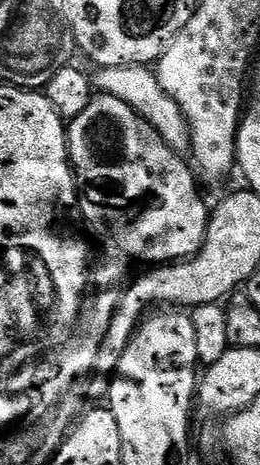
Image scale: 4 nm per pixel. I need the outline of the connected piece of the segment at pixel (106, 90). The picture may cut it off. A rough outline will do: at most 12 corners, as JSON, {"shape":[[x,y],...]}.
{"shape":[[150,65],[105,66],[100,94],[132,106],[176,154],[191,129]]}

